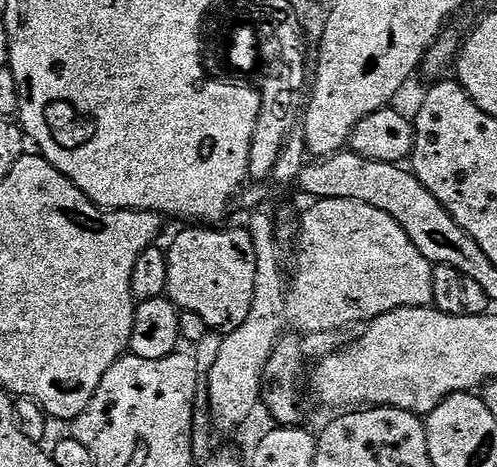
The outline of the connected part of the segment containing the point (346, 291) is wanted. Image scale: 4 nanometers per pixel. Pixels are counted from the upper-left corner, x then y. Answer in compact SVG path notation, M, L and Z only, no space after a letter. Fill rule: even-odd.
M314 200L311 205L311 208L303 216L301 213L300 227L296 232L298 273L295 274L294 281L290 284L290 292L286 292L286 284L282 281L281 274L278 273L278 251L280 251L280 245L276 239L275 217L271 213L269 216L266 210L258 210L251 215L254 217L251 218L250 224L248 223L248 231L252 238L252 246L256 250L256 290L252 294L252 310L248 310L248 318L244 318L244 326L240 326L236 330L223 335L220 342L220 354L216 354L216 362L212 362L212 370L208 370L208 374L204 377L204 383L208 386L210 422L219 433L236 431L253 414L254 407L259 407L263 382L262 369L266 367L268 358L272 358L274 348L278 345L279 340L287 333L338 332L341 328L348 327L349 324L365 325L367 322L375 320L377 316L383 316L397 308L428 308L433 305L431 264L426 261L424 254L420 254L420 250L416 250L416 246L412 246L412 238L408 238L408 234L404 234L402 227L392 218L388 218L388 214L384 214L384 210L376 210L364 202L352 202L351 200Z

